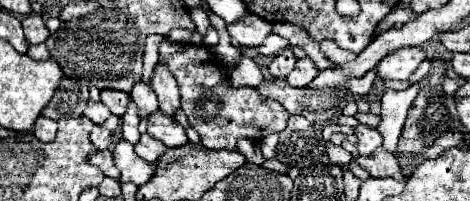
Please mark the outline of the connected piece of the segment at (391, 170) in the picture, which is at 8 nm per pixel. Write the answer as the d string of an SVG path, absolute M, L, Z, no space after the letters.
M383 146L377 148L377 152L373 152L373 156L359 156L357 162L373 176L373 178L395 178L395 180L403 180L405 176L401 174L397 156L387 152Z

